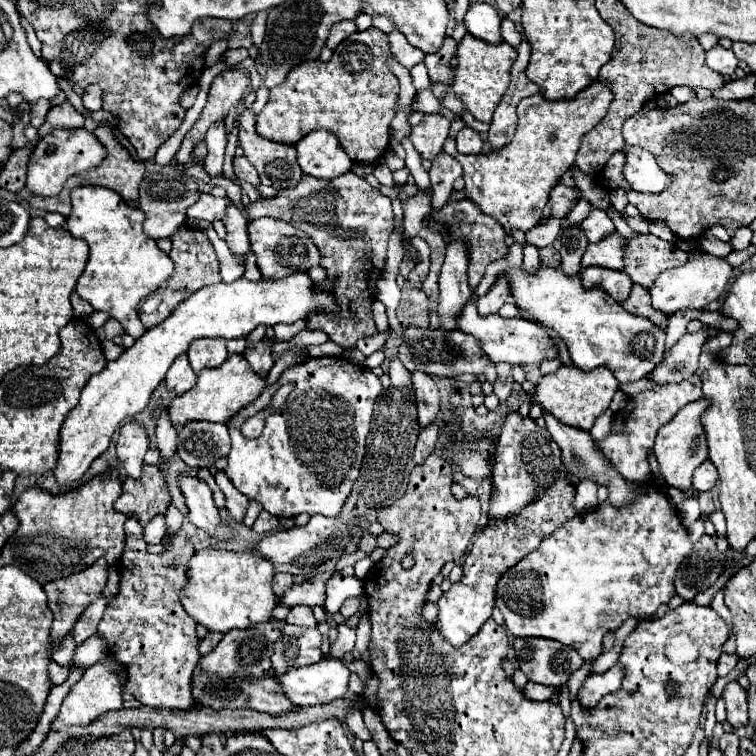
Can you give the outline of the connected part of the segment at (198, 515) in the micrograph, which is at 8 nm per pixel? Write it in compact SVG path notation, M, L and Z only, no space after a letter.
M179 474L177 480L179 480L181 494L185 498L185 504L189 508L189 520L201 530L205 530L209 536L215 536L221 540L231 538L233 534L219 520L219 510L213 504L211 488L201 478L191 474Z

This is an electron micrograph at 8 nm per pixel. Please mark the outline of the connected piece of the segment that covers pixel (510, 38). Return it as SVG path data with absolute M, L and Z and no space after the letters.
M505 16L503 22L501 22L501 36L503 36L503 40L505 40L507 44L511 44L513 48L517 48L517 46L521 44L521 40L523 40L517 24L515 24L513 20L509 20L507 16Z

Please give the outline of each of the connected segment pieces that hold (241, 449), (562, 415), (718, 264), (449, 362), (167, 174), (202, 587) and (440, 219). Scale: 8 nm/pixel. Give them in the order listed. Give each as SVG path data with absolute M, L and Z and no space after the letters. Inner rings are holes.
M327 356L327 358L309 358L305 364L293 366L285 370L279 380L273 386L267 386L263 394L249 406L245 406L241 412L237 412L229 424L229 434L231 434L231 452L227 456L229 464L225 474L229 480L239 488L249 500L257 500L263 504L263 508L277 516L277 518L293 518L301 512L307 512L309 516L313 514L323 514L323 516L337 516L359 476L361 470L361 460L365 454L365 438L369 432L371 424L371 414L373 414L373 404L383 390L379 378L365 366L357 366L349 362L347 358L341 356ZM295 382L295 390L287 396L287 402L273 412L265 420L265 428L259 438L245 438L241 434L243 422L253 416L255 412L263 410L271 396L283 386Z
M559 366L553 374L541 376L537 390L533 394L533 400L563 424L579 430L589 430L593 422L609 408L609 402L613 400L613 394L617 392L617 388L619 388L619 382L615 380L613 372L609 372L609 368L601 366L585 372L585 370L579 370L577 366Z
M695 252L689 256L689 260L683 266L661 272L661 276L651 288L653 308L665 314L673 314L685 308L701 310L725 292L725 286L731 280L731 276L733 276L733 266L725 260L725 256L711 256L705 252Z
M409 326L403 332L403 342L399 346L399 360L403 362L403 366L409 372L421 370L431 376L457 376L457 374L479 376L479 374L485 374L485 378L489 378L489 382L495 382L495 378L497 378L495 364L483 352L481 344L475 340L475 336L469 336L461 330L445 332L445 330Z
M165 166L155 172L147 172L139 186L139 208L145 212L143 232L149 238L167 238L171 236L181 222L185 222L185 208L193 204L199 196L197 184L193 178L179 172L175 166Z
M199 550L189 560L189 584L181 592L185 612L209 632L229 632L233 628L245 630L249 626L267 622L277 606L277 596L271 588L273 566L257 552L227 552L227 550Z
M459 200L459 202L447 202L443 208L433 210L427 222L429 228L435 228L437 232L441 232L443 240L449 242L463 242L469 250L469 284L475 288L481 278L483 272L487 268L489 262L505 258L509 254L509 246L505 244L505 234L503 228L495 224L495 220L489 220L489 216L485 216L471 200Z

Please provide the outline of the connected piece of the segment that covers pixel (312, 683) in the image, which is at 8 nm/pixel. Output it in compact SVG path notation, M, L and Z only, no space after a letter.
M325 656L319 662L305 666L305 668L291 668L283 678L279 678L279 684L283 684L285 694L299 706L317 706L327 704L335 698L343 698L349 690L349 668L341 658Z

